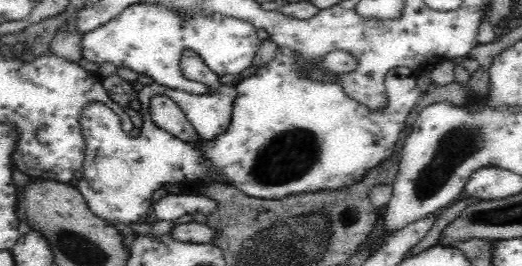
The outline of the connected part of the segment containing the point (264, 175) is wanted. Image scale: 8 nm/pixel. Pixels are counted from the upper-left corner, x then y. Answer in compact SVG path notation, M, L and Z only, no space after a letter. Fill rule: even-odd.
M279 47L274 60L258 68L255 74L235 86L236 96L232 105L231 122L225 131L215 136L213 140L205 140L200 144L200 138L190 122L177 108L177 104L167 96L152 99L151 119L169 135L195 145L199 151L203 149L202 158L206 160L210 170L214 170L215 183L231 185L247 196L279 200L299 193L333 190L355 184L357 180L363 178L369 168L383 164L383 161L394 154L394 145L401 128L405 126L407 114L415 108L422 94L417 88L419 72L413 70L411 66L391 68L383 78L387 107L382 111L369 112L367 107L343 91L342 76L355 72L357 68L359 60L344 50L329 52L307 66L295 51Z

